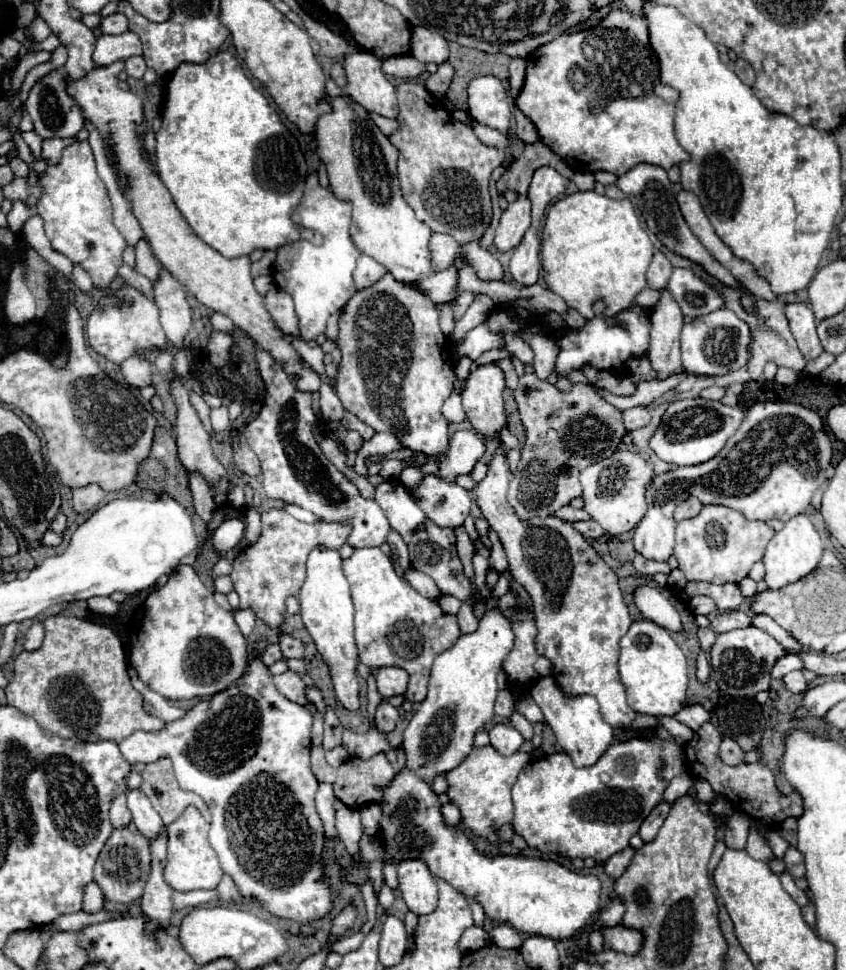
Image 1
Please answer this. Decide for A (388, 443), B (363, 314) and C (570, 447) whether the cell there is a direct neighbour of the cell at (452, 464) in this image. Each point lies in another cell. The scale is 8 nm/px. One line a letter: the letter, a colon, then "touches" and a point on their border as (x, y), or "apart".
A: apart
B: touches (448, 446)
C: apart

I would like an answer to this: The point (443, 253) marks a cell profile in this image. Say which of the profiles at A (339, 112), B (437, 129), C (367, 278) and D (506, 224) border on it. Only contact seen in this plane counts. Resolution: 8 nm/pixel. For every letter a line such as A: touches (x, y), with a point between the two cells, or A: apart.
A: touches (430, 257)
B: touches (449, 235)
C: apart
D: apart

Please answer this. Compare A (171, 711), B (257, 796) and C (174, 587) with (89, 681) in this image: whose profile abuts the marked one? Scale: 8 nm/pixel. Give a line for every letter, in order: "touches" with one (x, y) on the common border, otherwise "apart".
A: touches (142, 698)
B: touches (143, 730)
C: touches (127, 659)

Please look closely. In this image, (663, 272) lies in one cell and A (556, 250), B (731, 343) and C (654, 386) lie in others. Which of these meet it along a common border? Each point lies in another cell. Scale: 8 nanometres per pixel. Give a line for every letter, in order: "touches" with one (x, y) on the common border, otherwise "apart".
A: touches (647, 270)
B: apart
C: apart

